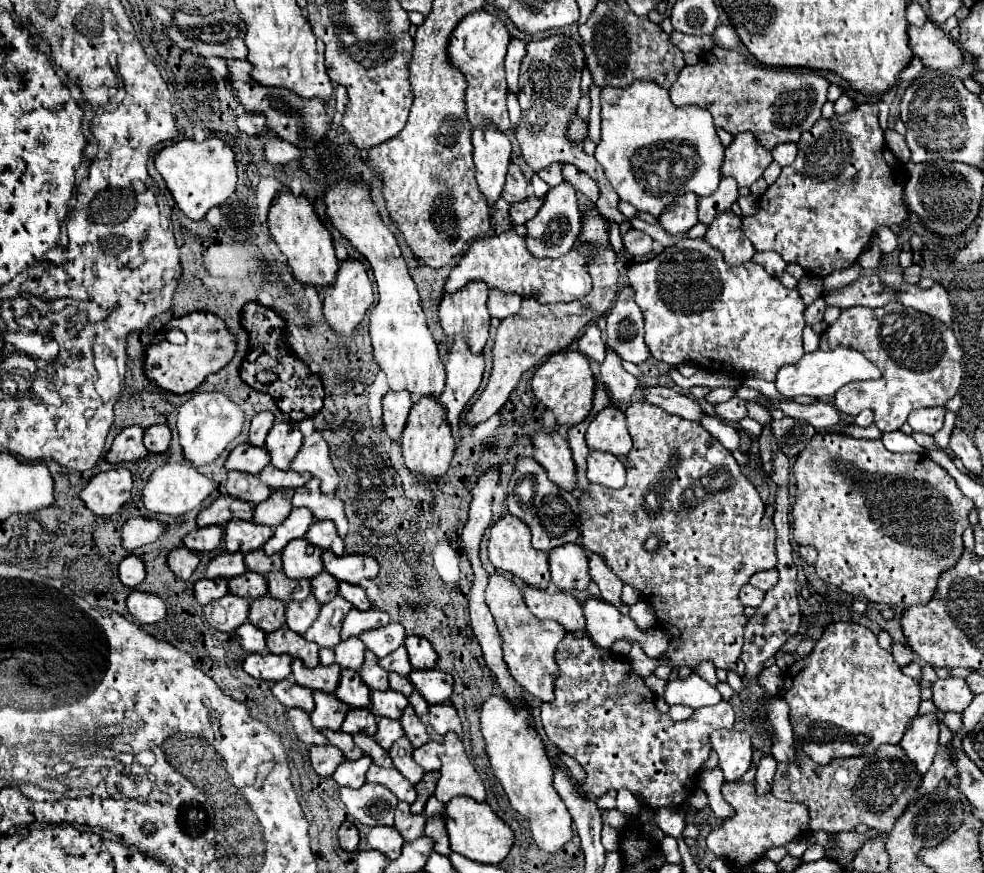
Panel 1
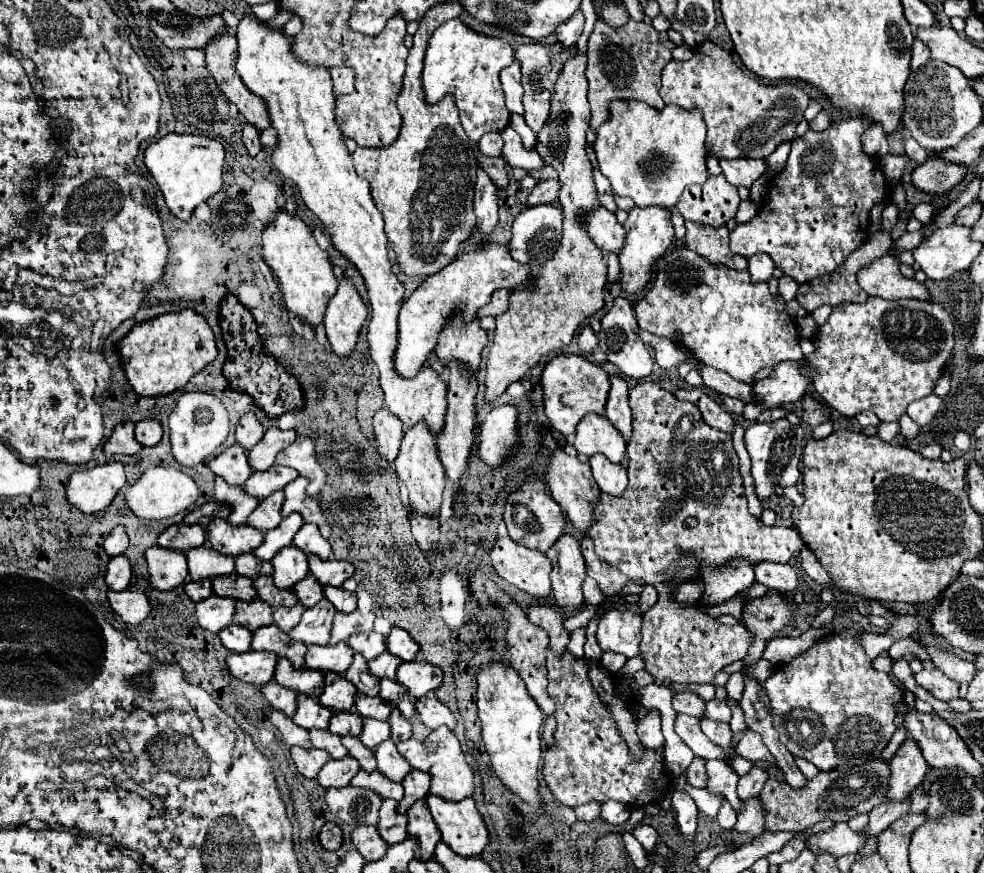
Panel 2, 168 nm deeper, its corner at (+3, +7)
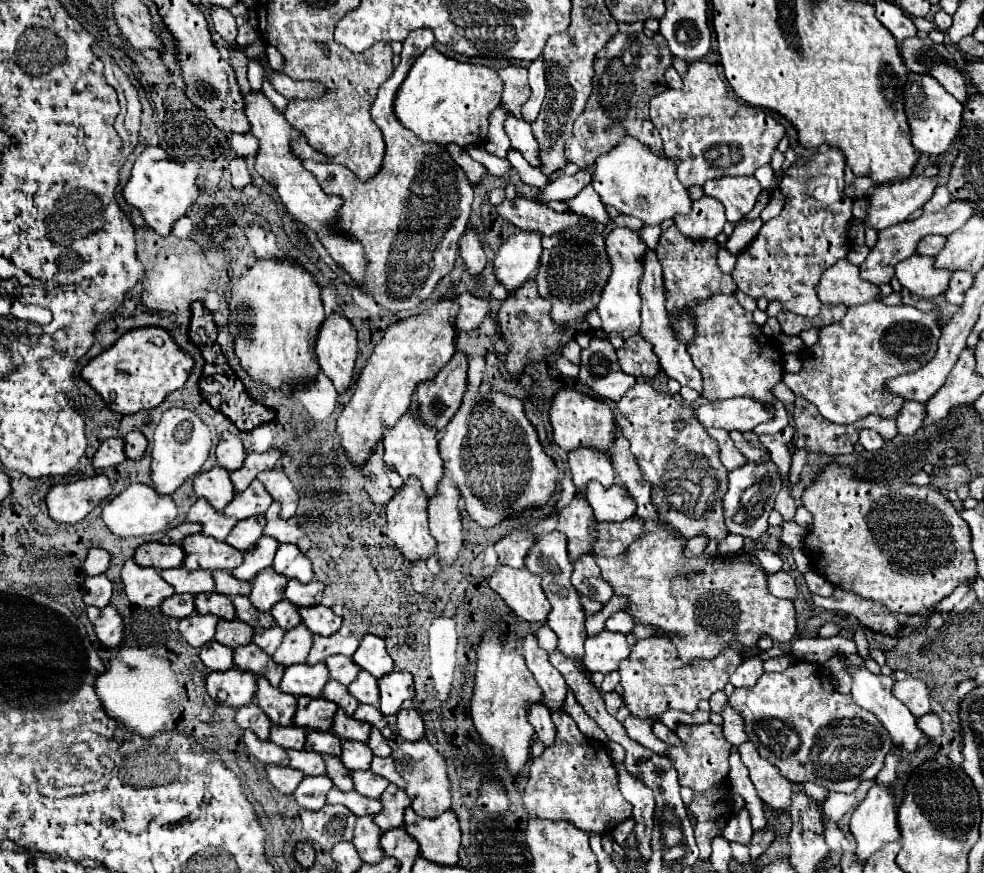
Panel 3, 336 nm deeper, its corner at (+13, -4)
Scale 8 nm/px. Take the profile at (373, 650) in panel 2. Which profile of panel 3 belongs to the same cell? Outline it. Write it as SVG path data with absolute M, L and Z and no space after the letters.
M331 655L329 659L325 659L325 663L329 665L331 679L341 681L343 685L349 685L361 671L361 667L357 667L357 663L347 655Z

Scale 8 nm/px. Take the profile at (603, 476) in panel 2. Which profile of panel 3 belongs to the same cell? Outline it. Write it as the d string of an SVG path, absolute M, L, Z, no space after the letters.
M589 481L587 501L593 507L595 519L599 521L623 521L631 517L637 509L633 497L625 487L621 485L603 487L597 481Z

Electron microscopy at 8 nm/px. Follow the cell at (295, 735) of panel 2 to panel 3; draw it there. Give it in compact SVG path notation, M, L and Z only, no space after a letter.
M243 731L243 741L247 743L249 753L253 753L263 763L277 763L277 765L289 765L289 755L283 747L277 747L273 741L259 739L253 731Z

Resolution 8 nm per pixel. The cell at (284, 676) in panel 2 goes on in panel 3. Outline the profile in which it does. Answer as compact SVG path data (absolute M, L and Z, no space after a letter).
M257 679L257 705L273 719L273 723L289 725L293 723L293 715L297 711L297 697L283 693L281 689L275 689L269 685L267 679Z

